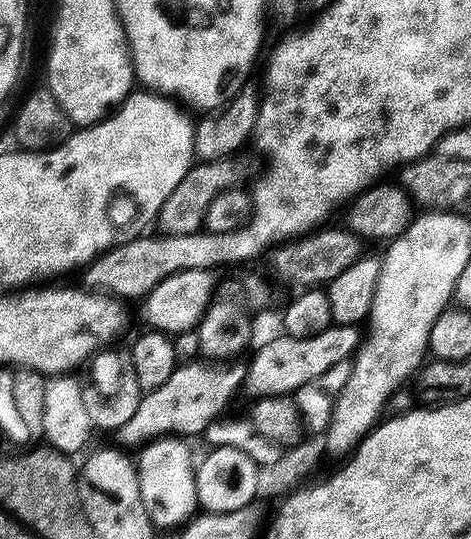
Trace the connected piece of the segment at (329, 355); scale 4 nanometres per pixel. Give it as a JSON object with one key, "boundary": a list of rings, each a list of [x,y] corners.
{"boundary":[[[333,324],[323,330],[323,334],[315,334],[315,338],[278,334],[258,350],[252,363],[248,363],[244,391],[249,391],[253,398],[296,394],[305,384],[312,383],[333,369],[340,369],[341,363],[345,359],[348,361],[362,343],[362,329],[355,324]]]}

